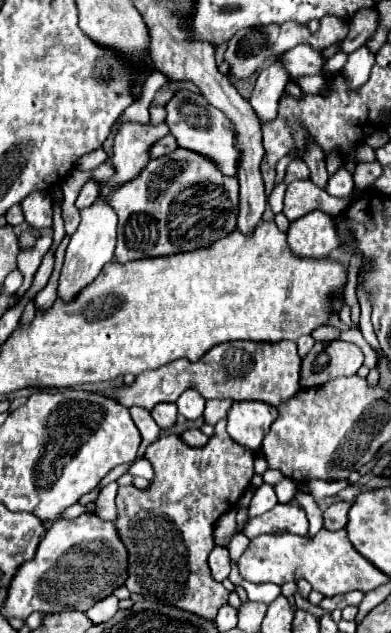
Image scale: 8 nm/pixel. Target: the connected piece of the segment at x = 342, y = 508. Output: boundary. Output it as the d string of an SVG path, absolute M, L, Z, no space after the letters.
M335 502L335 504L331 504L331 506L323 512L325 528L327 528L327 530L341 530L341 528L345 528L349 508L351 508L349 502Z

